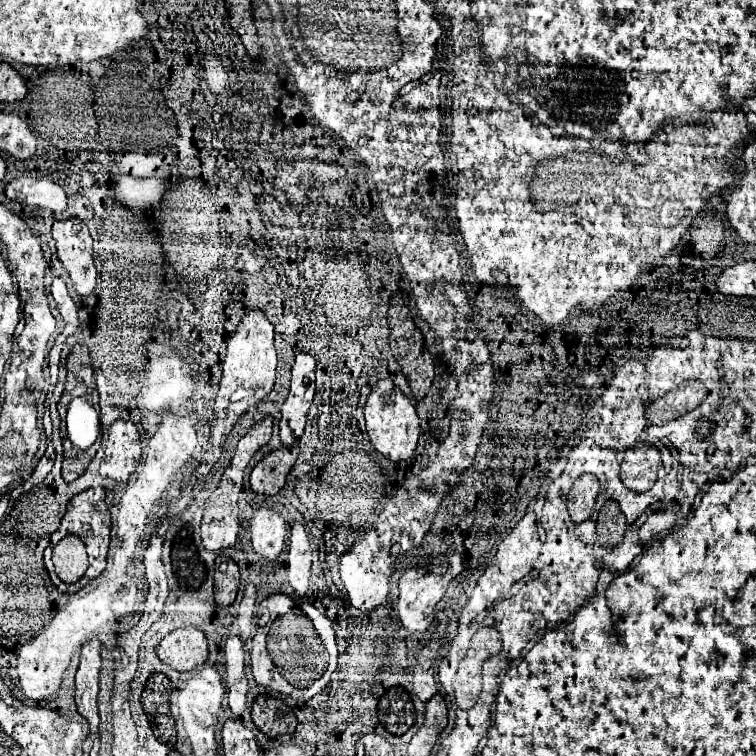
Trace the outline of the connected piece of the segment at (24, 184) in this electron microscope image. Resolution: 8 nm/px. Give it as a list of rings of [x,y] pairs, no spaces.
[[[18,177],[4,187],[4,195],[30,207],[46,207],[54,213],[62,213],[66,207],[66,193],[50,179]]]

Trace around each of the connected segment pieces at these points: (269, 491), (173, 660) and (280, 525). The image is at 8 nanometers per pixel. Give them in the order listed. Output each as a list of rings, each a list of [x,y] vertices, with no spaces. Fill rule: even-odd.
[[[288,447],[284,451],[272,451],[266,459],[260,461],[260,475],[258,475],[258,465],[254,467],[250,481],[252,481],[252,491],[262,493],[262,495],[276,495],[286,481],[288,471],[292,469],[294,461],[298,457],[298,447]]]
[[[186,627],[168,633],[156,653],[162,663],[176,671],[192,671],[206,663],[208,649],[206,649],[206,635],[200,629]]]
[[[260,507],[250,519],[250,541],[256,553],[274,561],[286,547],[286,521],[268,507]]]

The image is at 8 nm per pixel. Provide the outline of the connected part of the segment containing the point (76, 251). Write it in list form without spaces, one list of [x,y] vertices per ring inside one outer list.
[[[78,217],[60,219],[52,225],[52,237],[56,241],[58,259],[68,271],[78,295],[90,295],[94,291],[98,269],[92,257],[92,237],[86,223]]]

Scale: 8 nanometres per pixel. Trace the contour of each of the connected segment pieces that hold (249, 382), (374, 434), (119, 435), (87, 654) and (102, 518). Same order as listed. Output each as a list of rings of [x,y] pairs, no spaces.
[[[250,309],[244,313],[244,317],[240,319],[236,333],[232,335],[232,339],[228,339],[226,345],[226,355],[224,355],[224,363],[222,363],[222,383],[220,383],[220,403],[228,403],[232,405],[232,411],[240,411],[242,415],[246,411],[250,411],[252,407],[256,407],[272,389],[274,379],[276,379],[276,347],[274,347],[274,325],[268,321],[266,313],[260,309]]]
[[[380,379],[372,387],[368,403],[364,407],[364,417],[368,437],[376,447],[376,451],[380,451],[384,457],[396,463],[412,457],[420,435],[420,419],[416,415],[416,405],[394,385],[392,379]]]
[[[116,419],[110,425],[106,453],[100,463],[100,473],[114,479],[128,479],[140,461],[140,435],[132,421]]]
[[[88,641],[82,647],[82,661],[76,673],[76,707],[90,723],[90,735],[98,733],[98,673],[100,673],[100,641]]]
[[[90,487],[90,489],[84,489],[84,491],[80,491],[78,495],[74,495],[70,501],[68,501],[68,509],[66,509],[66,513],[64,513],[64,517],[62,517],[62,523],[60,523],[60,527],[58,527],[58,531],[56,533],[52,533],[52,537],[50,537],[50,545],[48,545],[48,551],[46,551],[46,563],[48,563],[48,569],[52,571],[52,563],[50,563],[50,551],[52,551],[52,547],[66,535],[66,533],[74,533],[74,535],[78,535],[84,543],[86,543],[86,547],[88,547],[88,555],[90,555],[90,567],[88,567],[88,573],[84,573],[84,577],[80,579],[80,581],[76,581],[74,585],[66,585],[62,591],[66,591],[66,593],[74,593],[74,591],[78,591],[80,587],[84,587],[90,579],[94,579],[94,577],[98,577],[102,571],[104,571],[104,567],[106,567],[106,553],[108,553],[108,535],[110,535],[110,511],[108,511],[108,507],[106,507],[106,503],[104,503],[104,499],[106,499],[106,489],[104,487]]]

